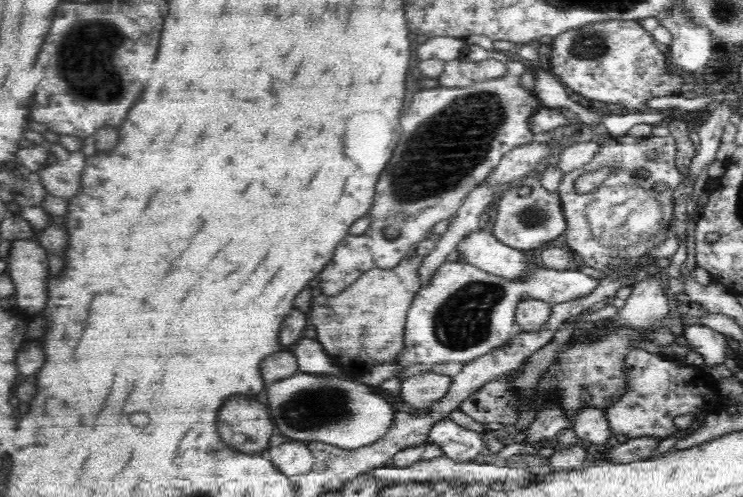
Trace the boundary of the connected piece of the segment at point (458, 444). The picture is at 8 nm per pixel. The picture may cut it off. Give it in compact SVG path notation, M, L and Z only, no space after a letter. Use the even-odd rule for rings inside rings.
M450 418L434 424L426 443L442 447L442 455L458 462L472 461L487 452L482 433L461 428Z

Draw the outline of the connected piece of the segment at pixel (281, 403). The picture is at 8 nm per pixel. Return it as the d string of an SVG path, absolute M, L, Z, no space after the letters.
M344 371L340 377L318 378L306 372L269 383L267 401L276 431L294 441L326 442L350 450L382 438L394 418L392 403L376 390Z

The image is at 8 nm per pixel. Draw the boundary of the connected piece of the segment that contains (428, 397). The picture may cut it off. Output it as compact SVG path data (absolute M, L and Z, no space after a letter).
M430 371L403 380L399 394L412 408L429 409L433 402L444 398L450 385L450 376Z

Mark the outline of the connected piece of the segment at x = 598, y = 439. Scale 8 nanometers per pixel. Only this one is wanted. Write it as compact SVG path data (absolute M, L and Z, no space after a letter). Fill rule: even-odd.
M592 405L582 407L573 420L573 430L576 435L583 440L589 441L596 445L606 443L612 436L610 426L602 409Z

